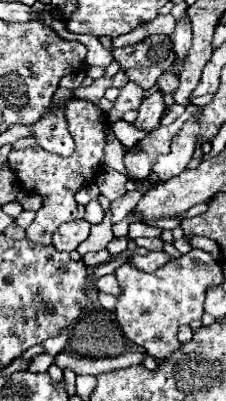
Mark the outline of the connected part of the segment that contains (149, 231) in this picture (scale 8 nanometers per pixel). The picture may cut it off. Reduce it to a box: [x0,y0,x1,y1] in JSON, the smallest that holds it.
[128,222,162,240]

